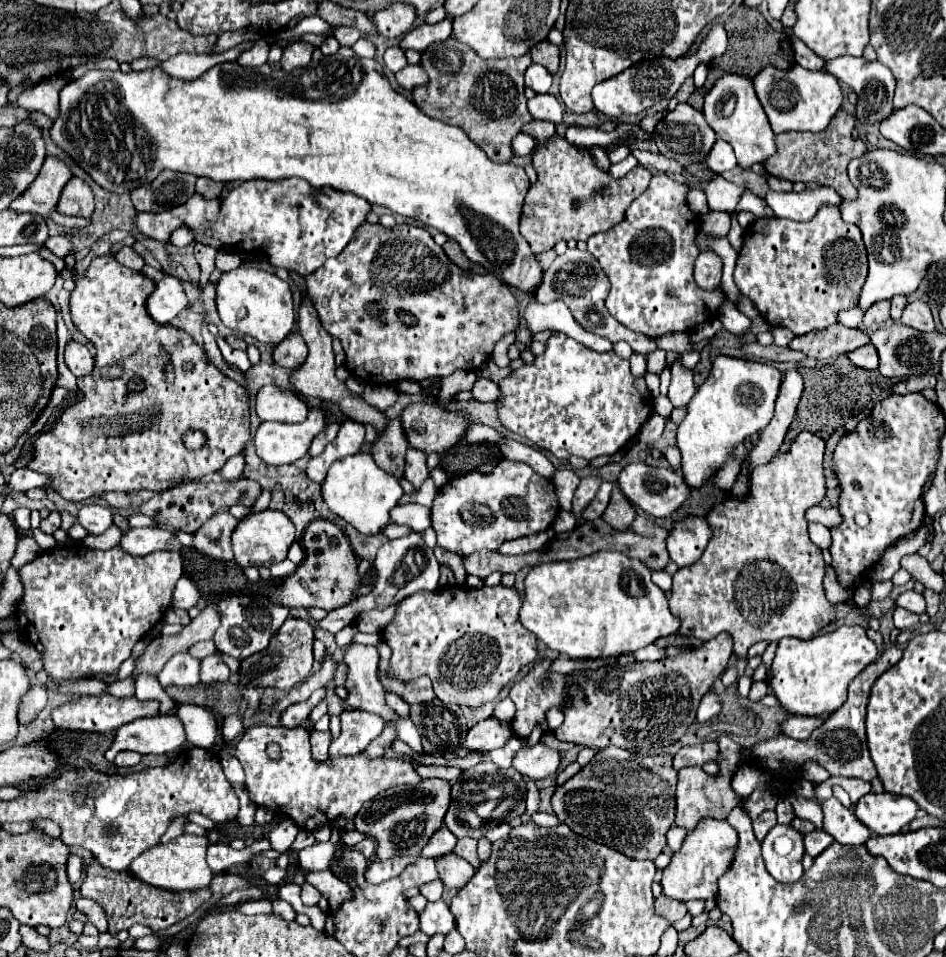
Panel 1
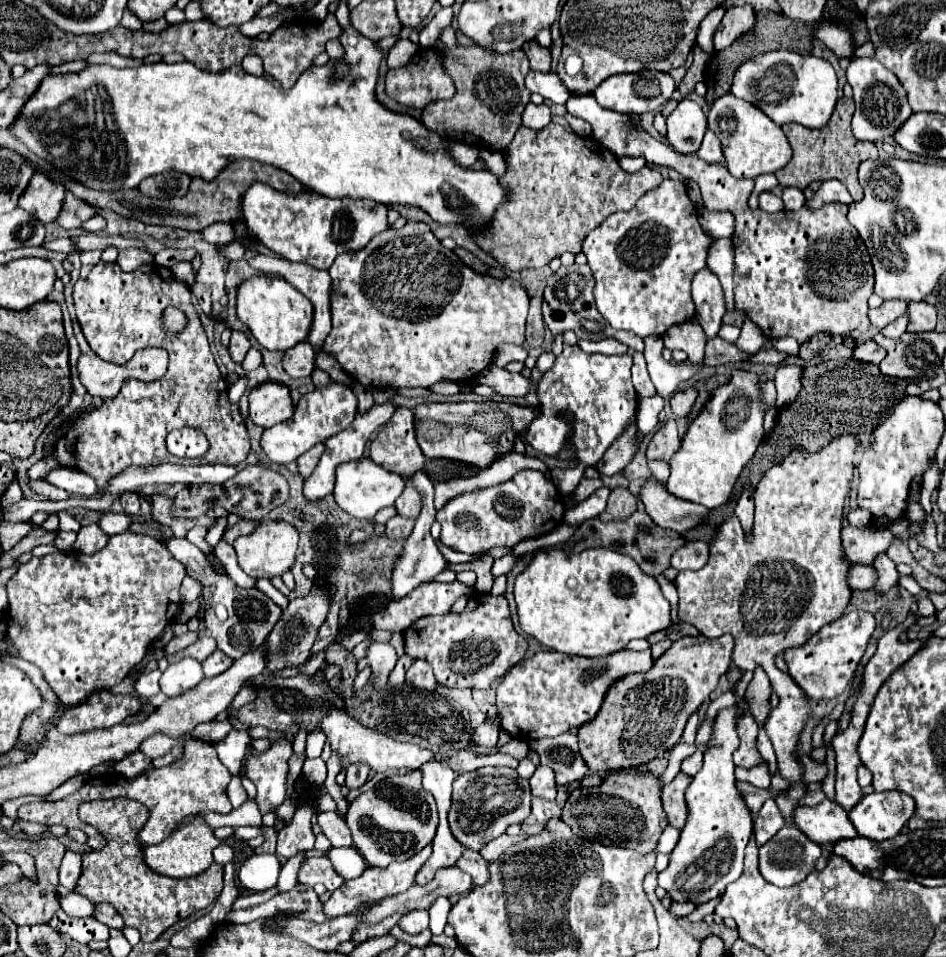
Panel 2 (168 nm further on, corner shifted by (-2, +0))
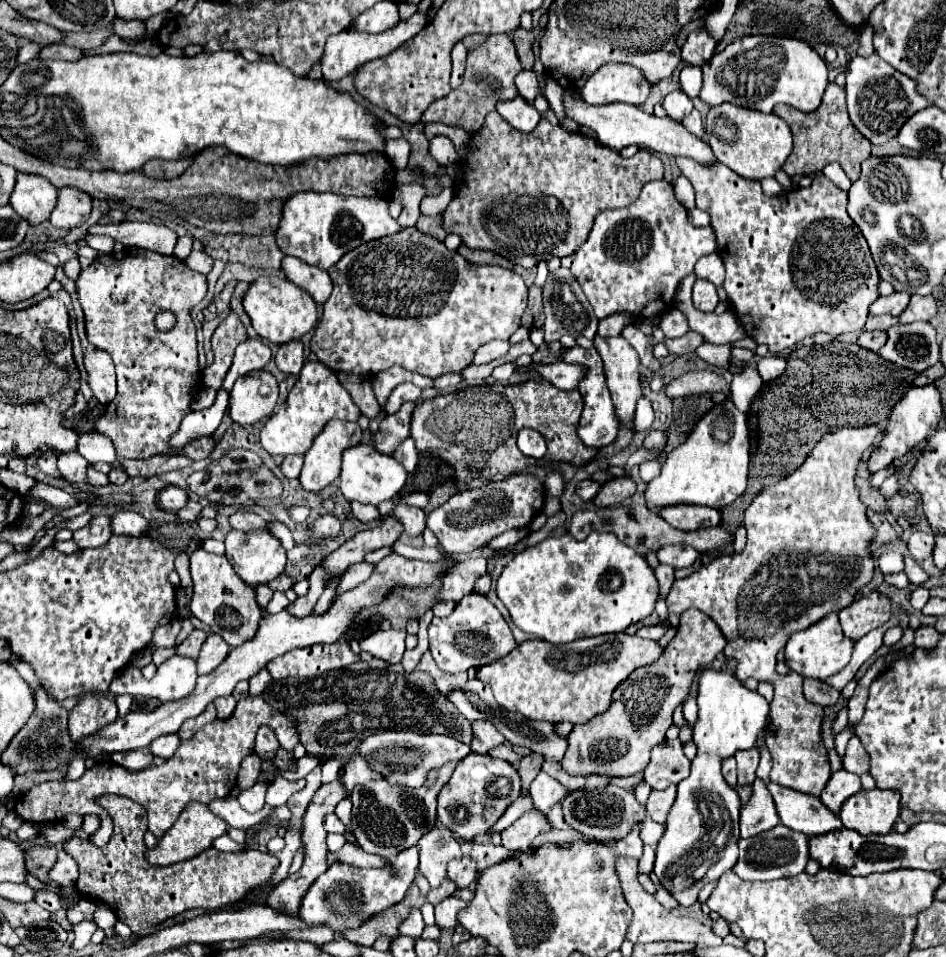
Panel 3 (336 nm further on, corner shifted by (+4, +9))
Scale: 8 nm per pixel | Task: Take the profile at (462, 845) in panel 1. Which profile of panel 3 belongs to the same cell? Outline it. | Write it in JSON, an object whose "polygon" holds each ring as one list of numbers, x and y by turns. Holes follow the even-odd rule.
{"polygon":[[462,857,460,861,450,861,448,879,456,883,456,889,470,887,470,883,476,881,476,863,470,857]]}

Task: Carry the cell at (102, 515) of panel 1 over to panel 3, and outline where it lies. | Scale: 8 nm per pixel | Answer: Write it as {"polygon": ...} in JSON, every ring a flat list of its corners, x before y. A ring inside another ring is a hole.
{"polygon":[[122,509,112,517,112,531,114,535,130,535,130,537,142,537,148,535,150,523,136,511]]}

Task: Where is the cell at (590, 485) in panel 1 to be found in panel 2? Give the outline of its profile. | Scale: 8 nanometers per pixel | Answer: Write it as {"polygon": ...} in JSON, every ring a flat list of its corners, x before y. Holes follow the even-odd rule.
{"polygon":[[630,426,630,430,626,430,626,434,622,434,622,438,618,438,618,442,610,446,610,450,606,450,602,460,596,464,600,476,614,476,632,460,632,456,636,454,636,444,634,444,636,432,638,428]]}

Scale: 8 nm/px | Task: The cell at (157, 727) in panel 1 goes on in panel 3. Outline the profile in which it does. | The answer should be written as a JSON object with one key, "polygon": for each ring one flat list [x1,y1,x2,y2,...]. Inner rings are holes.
{"polygon":[[164,735,164,737,158,737,156,741,152,741,150,749,156,757,162,757,162,759,170,759,174,757,174,753,178,751,180,747,180,737,178,735]]}

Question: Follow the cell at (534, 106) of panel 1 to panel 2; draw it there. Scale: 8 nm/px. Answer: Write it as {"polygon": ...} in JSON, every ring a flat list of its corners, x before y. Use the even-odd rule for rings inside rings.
{"polygon":[[528,102,526,110,522,114,522,124,532,128,532,130,542,130,544,126,550,124,550,120,552,120,552,112,550,112,550,108,546,104,536,106,536,104]]}

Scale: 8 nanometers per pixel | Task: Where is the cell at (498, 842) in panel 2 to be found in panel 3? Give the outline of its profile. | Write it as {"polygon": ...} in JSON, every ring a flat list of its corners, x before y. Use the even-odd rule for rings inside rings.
{"polygon":[[532,809,502,831,502,845,510,851,526,851,532,845,534,837,548,833,550,829,550,821,540,811]]}

